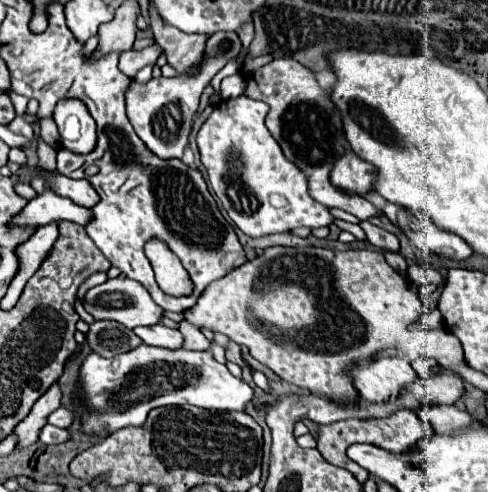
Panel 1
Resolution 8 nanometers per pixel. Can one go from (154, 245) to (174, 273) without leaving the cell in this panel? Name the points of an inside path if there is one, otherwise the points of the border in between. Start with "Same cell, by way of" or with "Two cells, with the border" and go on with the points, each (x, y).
Same cell, by way of (162, 260)

